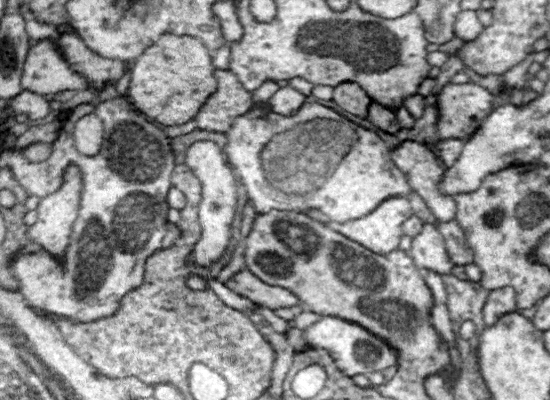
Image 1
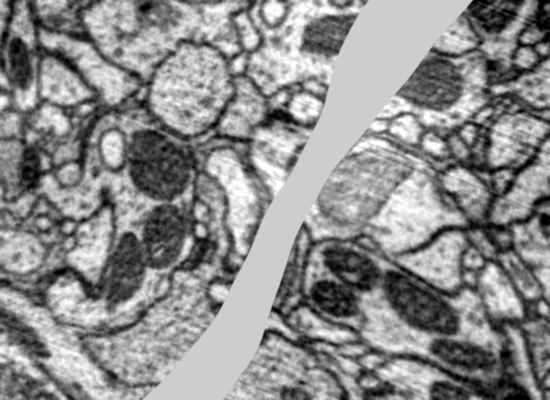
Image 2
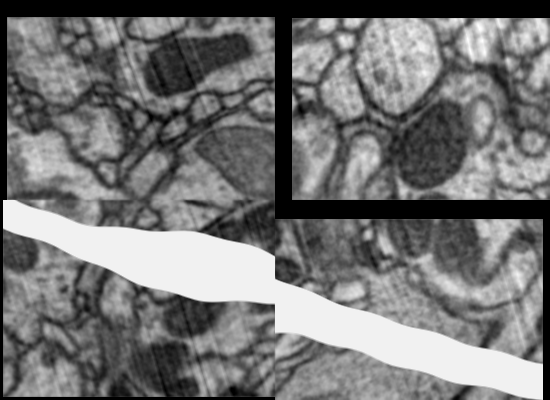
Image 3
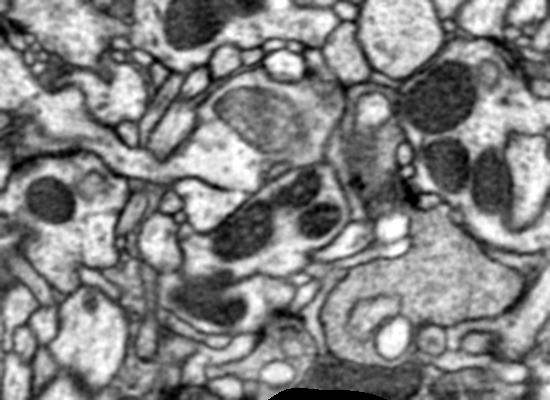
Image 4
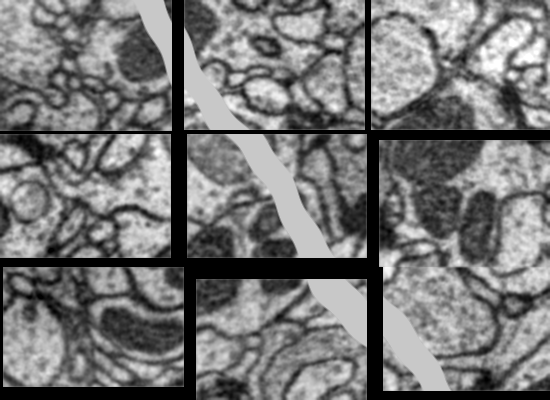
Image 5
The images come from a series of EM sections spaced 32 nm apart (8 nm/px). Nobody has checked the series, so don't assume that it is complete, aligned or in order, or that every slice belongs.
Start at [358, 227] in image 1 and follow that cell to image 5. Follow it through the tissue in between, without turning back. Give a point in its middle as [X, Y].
[143, 240]

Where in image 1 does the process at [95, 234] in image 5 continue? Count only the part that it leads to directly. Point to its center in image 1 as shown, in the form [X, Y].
[413, 225]

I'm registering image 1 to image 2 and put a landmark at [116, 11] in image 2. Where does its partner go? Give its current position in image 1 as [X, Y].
[102, 2]

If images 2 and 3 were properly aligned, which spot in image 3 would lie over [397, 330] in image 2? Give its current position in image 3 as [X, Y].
[218, 334]

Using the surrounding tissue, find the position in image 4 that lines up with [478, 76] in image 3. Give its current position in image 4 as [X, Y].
[480, 44]

